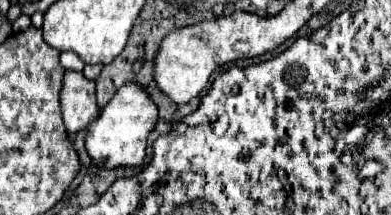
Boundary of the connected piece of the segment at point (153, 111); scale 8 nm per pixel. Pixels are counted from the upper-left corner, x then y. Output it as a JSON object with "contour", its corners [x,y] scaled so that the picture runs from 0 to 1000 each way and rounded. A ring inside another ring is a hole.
{"contour":[[[315,400],[253,521],[217,623],[217,688],[233,726],[233,753],[258,781],[304,781],[304,772],[355,772],[371,744],[371,670],[381,614],[402,567],[402,493],[386,484],[386,456],[355,419],[355,400]]]}

